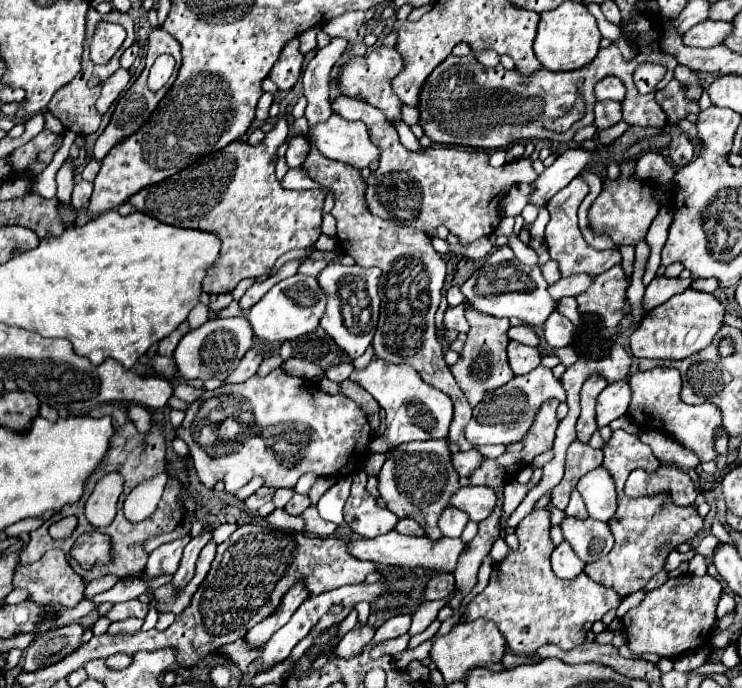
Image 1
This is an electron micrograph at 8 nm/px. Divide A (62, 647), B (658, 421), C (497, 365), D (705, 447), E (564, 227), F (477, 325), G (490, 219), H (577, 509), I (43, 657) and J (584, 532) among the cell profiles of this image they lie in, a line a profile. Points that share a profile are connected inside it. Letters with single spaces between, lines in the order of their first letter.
A I
B D
C F
E
G
H
J

